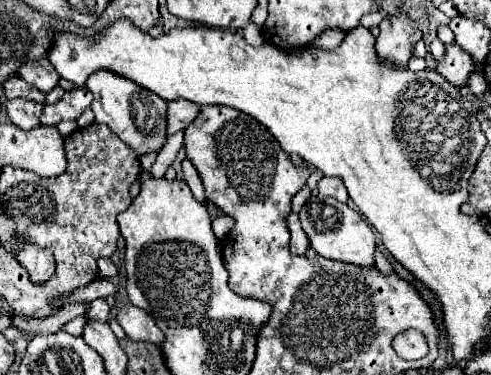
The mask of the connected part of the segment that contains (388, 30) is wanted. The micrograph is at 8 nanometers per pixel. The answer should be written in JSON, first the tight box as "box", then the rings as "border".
{"box":[377,17,421,69],"border":[[[385,17],[379,25],[381,33],[377,37],[377,57],[385,65],[407,69],[413,57],[413,47],[421,39],[421,31],[407,17]]]}

